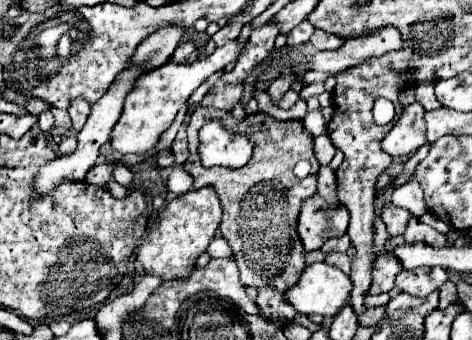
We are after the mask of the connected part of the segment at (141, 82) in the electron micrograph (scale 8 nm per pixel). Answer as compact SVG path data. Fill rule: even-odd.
M231 40L225 46L217 48L211 56L199 58L191 64L169 60L163 66L141 74L135 80L135 86L125 96L121 118L113 126L113 132L111 132L113 148L121 154L145 154L147 150L151 150L157 144L159 136L173 124L179 108L187 102L187 98L211 76L211 70L215 70L215 72L223 70L227 64L235 62L239 58L239 54L241 54L239 42Z

